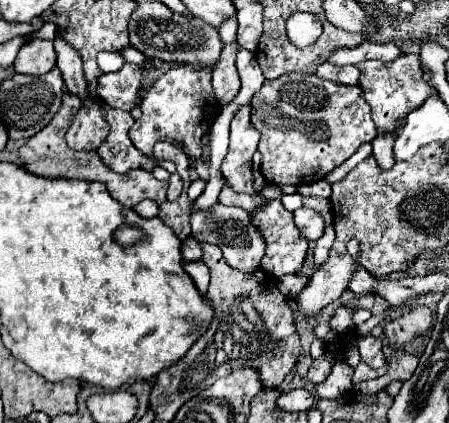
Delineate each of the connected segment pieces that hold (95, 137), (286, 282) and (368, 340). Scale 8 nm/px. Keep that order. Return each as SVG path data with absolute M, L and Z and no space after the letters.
M84 102L82 110L74 116L72 126L66 132L66 142L72 150L96 150L108 136L108 124L94 102Z
M296 274L294 276L282 276L282 278L278 278L278 286L284 292L284 296L288 296L288 298L294 298L308 282L310 282L308 278L300 278Z
M360 336L356 340L356 346L360 350L360 356L364 362L368 362L372 368L380 368L386 362L386 356L382 352L382 344L380 338L376 336Z

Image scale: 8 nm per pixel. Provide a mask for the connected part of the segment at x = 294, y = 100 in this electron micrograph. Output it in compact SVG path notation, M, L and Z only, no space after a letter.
M284 74L276 80L266 80L258 94L252 98L252 126L260 132L258 150L262 154L262 174L272 184L294 184L300 186L310 180L322 180L332 168L350 158L362 142L372 142L376 138L376 126L370 118L370 108L362 98L358 86L334 84L316 78L316 74Z

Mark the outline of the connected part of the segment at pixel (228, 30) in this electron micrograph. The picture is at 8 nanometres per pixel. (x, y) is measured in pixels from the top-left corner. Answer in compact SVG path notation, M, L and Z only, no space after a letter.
M236 18L226 20L226 22L224 22L224 28L218 30L218 32L220 32L220 40L222 40L224 44L236 44L236 28L238 28Z

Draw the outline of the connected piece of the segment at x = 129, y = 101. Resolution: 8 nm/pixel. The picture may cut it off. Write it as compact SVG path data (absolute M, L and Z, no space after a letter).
M124 64L112 74L98 76L98 96L114 108L132 112L136 106L138 88L142 82L142 68L138 64Z

